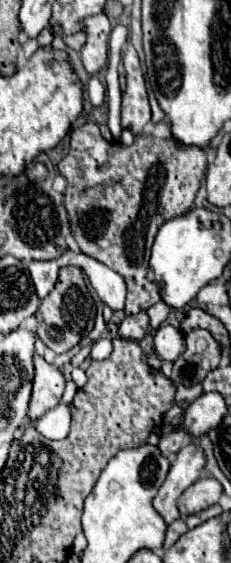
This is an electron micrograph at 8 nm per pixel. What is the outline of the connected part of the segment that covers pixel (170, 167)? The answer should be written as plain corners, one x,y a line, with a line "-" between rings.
92,122
72,132
70,152
58,166
60,174
68,180
68,190
64,196
66,196
66,210
72,218
72,236
84,254
100,260
126,280
128,286
128,298
124,306
126,314
138,314
140,310
146,310
152,304
160,302
156,286
146,278
148,254
160,226
166,220
188,214
194,208
194,200
206,164
208,164
208,150
176,142
172,138
170,122
154,124
150,134
136,136
132,146
104,140
100,128

